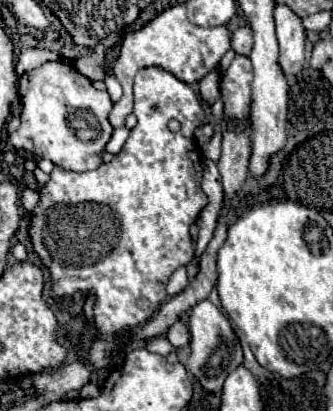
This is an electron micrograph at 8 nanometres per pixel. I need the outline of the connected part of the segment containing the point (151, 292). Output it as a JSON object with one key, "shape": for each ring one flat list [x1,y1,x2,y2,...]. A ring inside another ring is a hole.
{"shape":[[149,66,149,68,141,68,135,76,135,84,133,84,133,94,135,94,135,108,133,108,133,114,137,116,137,126,131,130,127,142,123,144,121,152,107,164,101,164,99,168,91,170,91,172,71,172,71,170,65,170,61,166,55,166,51,176,49,176,49,182,41,188,39,196,39,206,33,210,33,218,31,218,31,228,29,228,29,236,31,236,31,242,33,242,33,250,39,254,41,262,49,268,51,272,51,278,55,280,53,282,53,288,51,288,51,296,75,296,75,294,81,294,81,292,87,292,87,294,95,294,97,296,97,302,95,302,95,320,97,320,97,328,111,336,115,332,119,332,121,328,133,328,141,322,145,322,157,308,161,302,167,300,167,292,165,292,165,286,167,286,167,280,169,276,185,266,191,258,193,258,193,240,191,240,191,234,189,234,189,228,191,224,197,220,199,212,205,208,207,204,207,196,205,192,201,192,201,176,203,176,203,168,201,168,201,154,197,150,197,144,193,140,193,132,195,128,199,128,203,122,205,122,205,110,201,106,201,98,199,94,193,90,191,84,185,84,183,80,179,80,177,76,173,76,171,72,165,72,163,68,157,68,157,66],[175,118,181,122,181,128,179,132,169,132,167,130,167,122],[81,204,89,204,89,206,95,206,93,212,69,212,65,210,67,208,79,208],[139,300,147,300,149,302,149,308,141,308,139,306]]}

